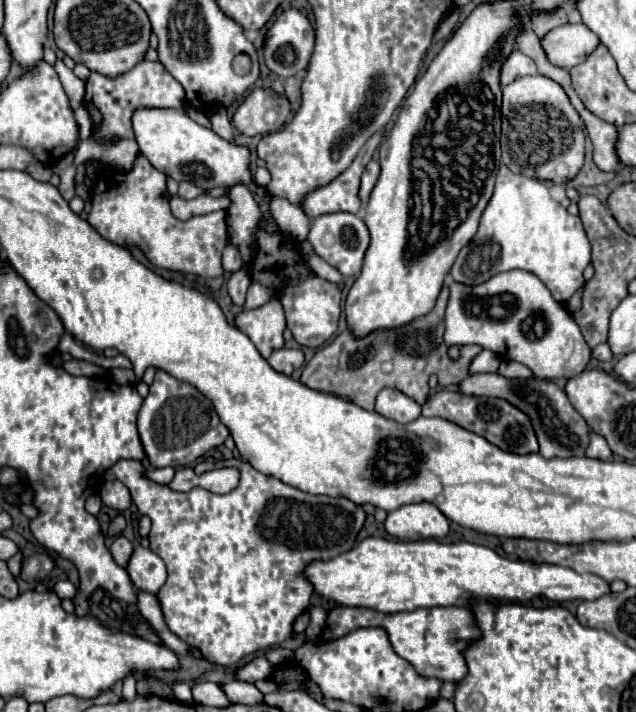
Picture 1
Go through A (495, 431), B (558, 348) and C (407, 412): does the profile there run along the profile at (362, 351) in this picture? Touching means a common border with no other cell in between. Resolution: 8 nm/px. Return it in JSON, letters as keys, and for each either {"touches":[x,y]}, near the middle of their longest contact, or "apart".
{"A":{"touches":[448,388]},"B":{"touches":[444,316]},"C":{"touches":[398,391]}}

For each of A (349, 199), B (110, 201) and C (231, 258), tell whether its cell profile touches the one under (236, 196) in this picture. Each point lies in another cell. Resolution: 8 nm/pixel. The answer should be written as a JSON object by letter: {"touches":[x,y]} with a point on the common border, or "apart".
{"A":"apart","B":{"touches":[227,227]},"C":{"touches":[240,251]}}

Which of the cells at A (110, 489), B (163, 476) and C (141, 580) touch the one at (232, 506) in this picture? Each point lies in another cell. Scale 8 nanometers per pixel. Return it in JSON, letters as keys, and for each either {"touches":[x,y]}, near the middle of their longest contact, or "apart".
{"A":{"touches":[124,485]},"B":{"touches":[153,479]},"C":{"touches":[164,565]}}

